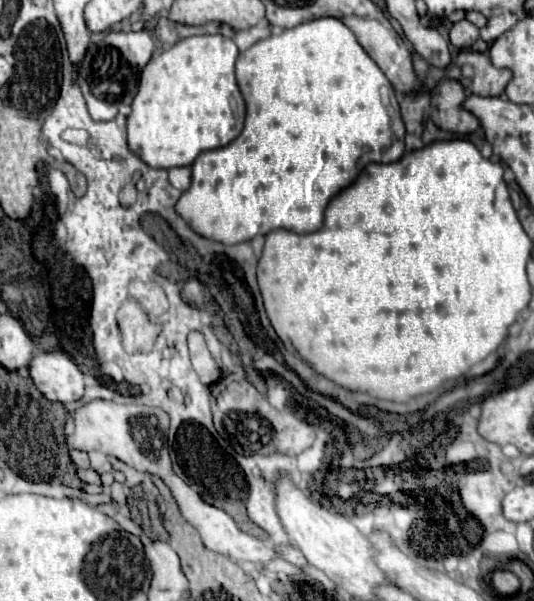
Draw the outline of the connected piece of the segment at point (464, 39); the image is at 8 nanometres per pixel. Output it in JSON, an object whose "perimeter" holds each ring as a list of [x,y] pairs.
{"perimeter":[[[462,19],[462,21],[458,21],[458,23],[454,23],[450,27],[450,33],[448,33],[450,35],[450,43],[454,47],[458,47],[458,49],[468,49],[480,37],[478,31],[480,31],[478,27],[474,27],[470,21]]]}

